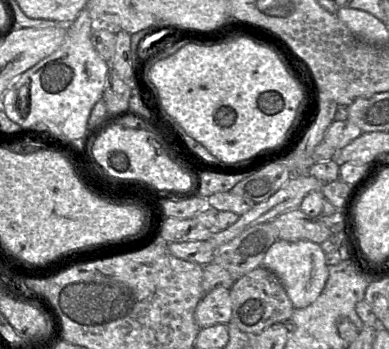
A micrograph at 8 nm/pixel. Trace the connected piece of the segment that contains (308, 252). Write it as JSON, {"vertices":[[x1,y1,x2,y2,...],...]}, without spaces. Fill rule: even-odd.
{"vertices":[[277,239,267,250,262,267,278,277,294,309,302,309,312,304,322,293,329,276,325,253,320,244,308,240]]}

